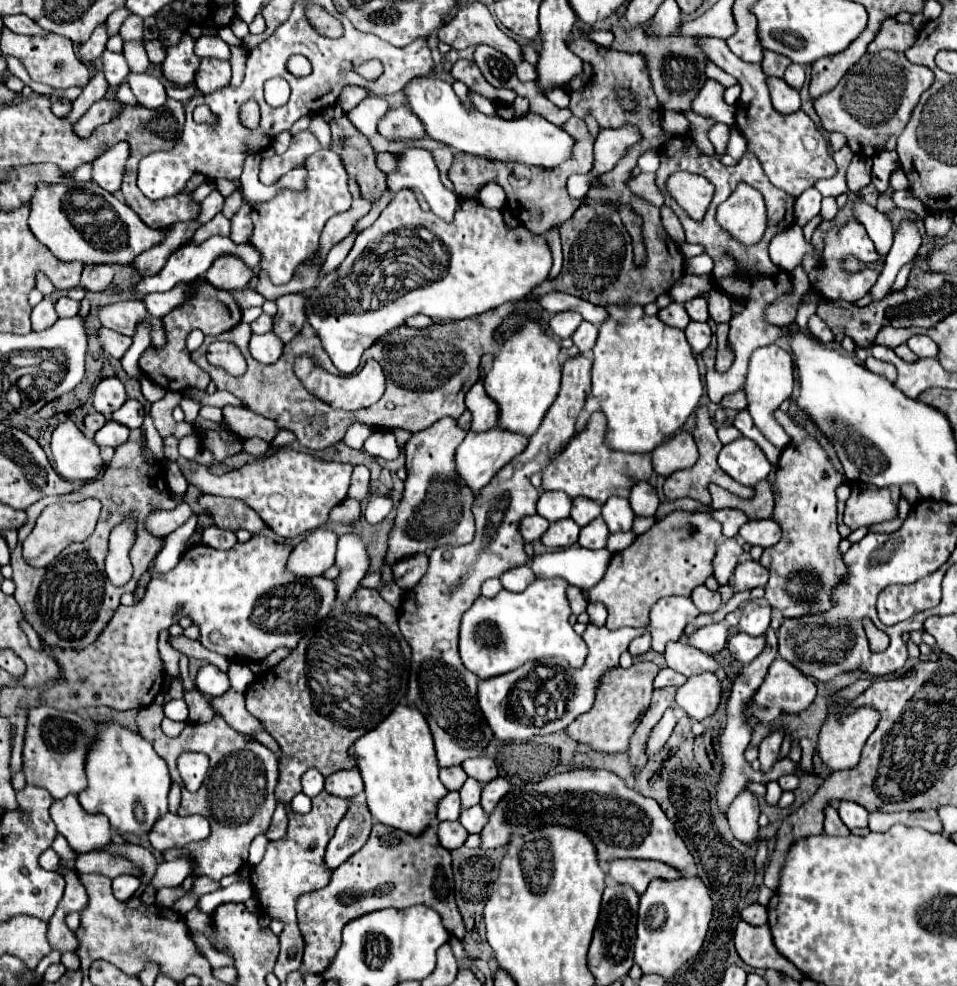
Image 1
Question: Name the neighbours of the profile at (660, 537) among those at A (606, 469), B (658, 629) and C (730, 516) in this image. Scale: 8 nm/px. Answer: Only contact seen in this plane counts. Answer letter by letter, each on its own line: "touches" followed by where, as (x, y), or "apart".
A: apart
B: touches (658, 600)
C: touches (719, 523)

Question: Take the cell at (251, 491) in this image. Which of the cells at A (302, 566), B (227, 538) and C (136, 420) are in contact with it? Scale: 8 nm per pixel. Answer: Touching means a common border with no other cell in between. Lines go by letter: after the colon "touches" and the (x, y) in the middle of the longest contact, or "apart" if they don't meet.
A: touches (318, 527)
B: apart
C: apart

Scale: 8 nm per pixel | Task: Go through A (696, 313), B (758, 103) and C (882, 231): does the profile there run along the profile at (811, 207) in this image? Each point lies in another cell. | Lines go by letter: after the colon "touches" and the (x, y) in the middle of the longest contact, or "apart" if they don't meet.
A: apart
B: touches (803, 191)
C: apart

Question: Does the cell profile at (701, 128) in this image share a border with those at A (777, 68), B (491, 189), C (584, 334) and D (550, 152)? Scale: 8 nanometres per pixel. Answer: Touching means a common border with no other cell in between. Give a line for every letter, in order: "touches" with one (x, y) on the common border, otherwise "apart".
A: apart
B: apart
C: apart
D: apart

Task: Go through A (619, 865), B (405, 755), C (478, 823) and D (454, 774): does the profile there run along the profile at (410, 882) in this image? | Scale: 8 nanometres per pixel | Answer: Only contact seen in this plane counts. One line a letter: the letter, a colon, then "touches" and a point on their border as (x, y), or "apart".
A: apart
B: touches (402, 830)
C: apart
D: apart

